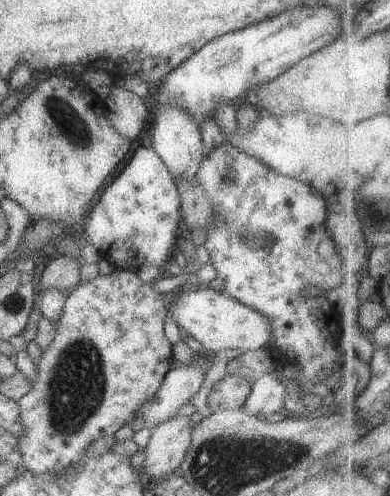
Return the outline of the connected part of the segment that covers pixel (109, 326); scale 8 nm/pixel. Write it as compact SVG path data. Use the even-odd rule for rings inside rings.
M114 268L107 275L97 274L91 281L80 281L79 285L73 290L66 292L62 313L57 323L54 324L55 336L46 350L41 353L39 359L34 361L37 373L33 383L30 383L31 388L16 402L19 407L19 420L23 429L21 437L17 440L26 470L30 470L32 473L46 472L49 474L61 472L69 463L73 461L76 463L92 441L102 439L102 437L110 439L115 431L119 430L124 424L130 425L135 418L137 407L154 395L166 372L172 368L173 355L171 344L166 340L162 331L164 317L168 314L167 297L154 292L151 286L151 283L142 282L135 272Z

